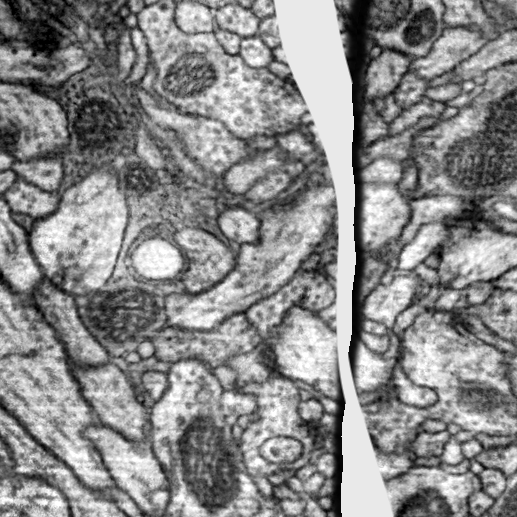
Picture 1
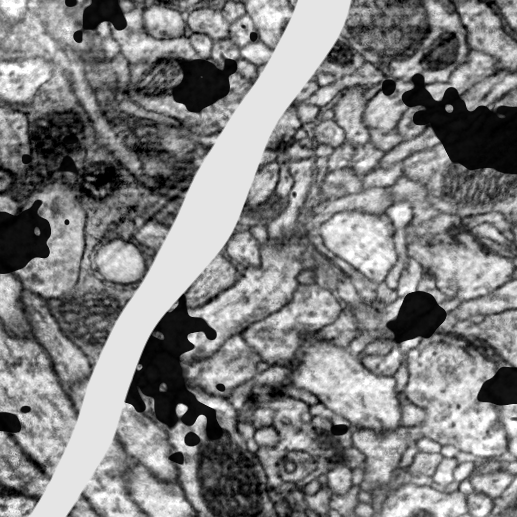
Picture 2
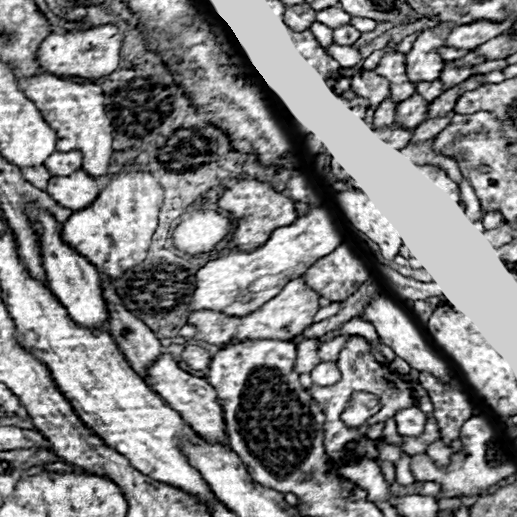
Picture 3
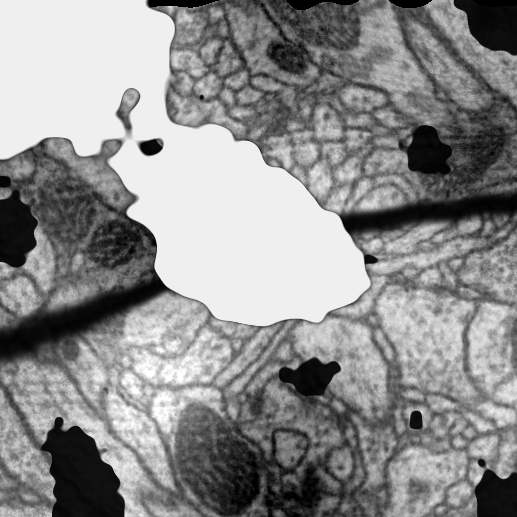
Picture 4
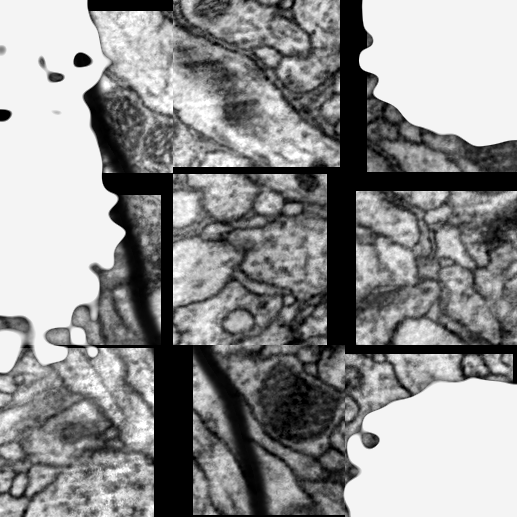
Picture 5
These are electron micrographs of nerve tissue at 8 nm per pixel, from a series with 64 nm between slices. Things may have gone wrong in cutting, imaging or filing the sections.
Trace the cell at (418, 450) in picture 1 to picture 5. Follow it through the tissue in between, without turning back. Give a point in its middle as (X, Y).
(473, 367)

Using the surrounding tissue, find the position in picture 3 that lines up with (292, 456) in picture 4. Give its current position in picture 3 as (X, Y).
(360, 417)

